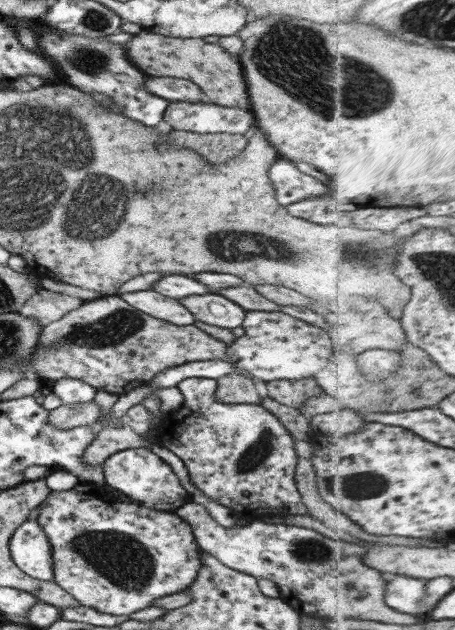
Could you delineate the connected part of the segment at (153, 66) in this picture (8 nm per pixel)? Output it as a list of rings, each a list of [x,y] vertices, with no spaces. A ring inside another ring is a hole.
[[[141,30],[137,34],[131,35],[131,39],[125,43],[125,46],[130,64],[149,77],[168,76],[171,78],[183,78],[183,80],[189,80],[189,82],[197,84],[206,100],[211,103],[223,107],[237,107],[246,110],[250,108],[247,86],[237,57],[230,55],[217,43],[207,43],[200,38],[171,38]]]

